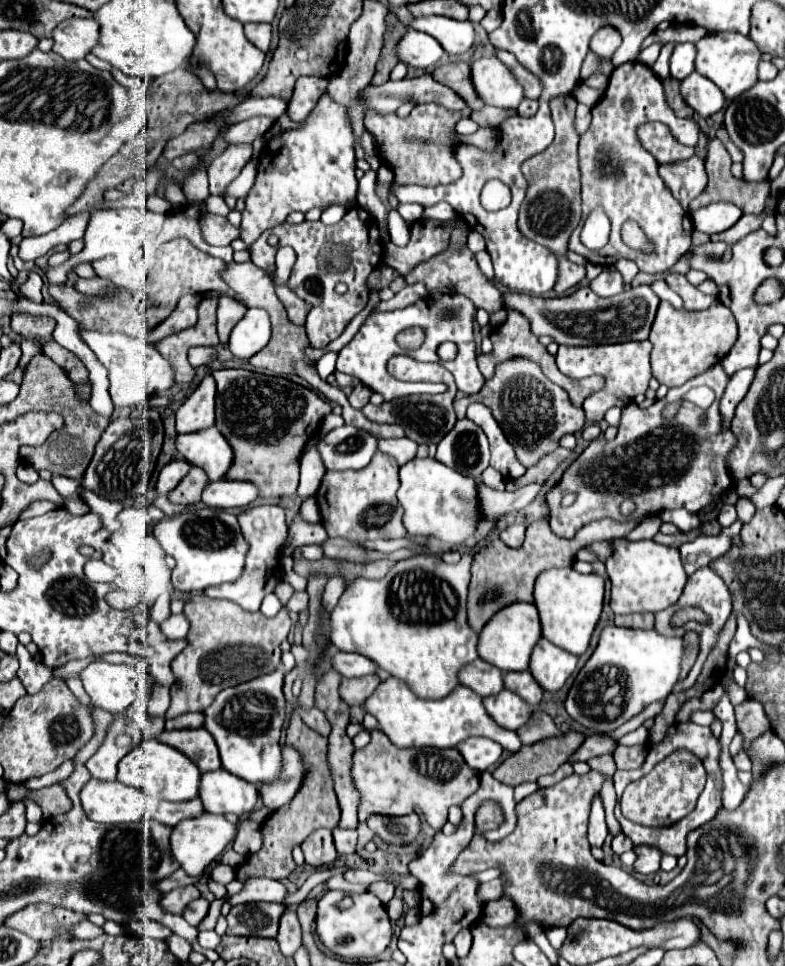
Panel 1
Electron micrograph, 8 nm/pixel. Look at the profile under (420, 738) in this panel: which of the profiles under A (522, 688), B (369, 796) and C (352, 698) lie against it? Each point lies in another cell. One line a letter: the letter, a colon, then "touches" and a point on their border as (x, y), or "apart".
A: apart
B: touches (413, 745)
C: touches (371, 693)

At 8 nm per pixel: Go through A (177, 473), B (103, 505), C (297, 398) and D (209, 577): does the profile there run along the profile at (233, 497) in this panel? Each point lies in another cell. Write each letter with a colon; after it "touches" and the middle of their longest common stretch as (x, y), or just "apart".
A: apart
B: apart
C: touches (246, 480)
D: touches (212, 506)

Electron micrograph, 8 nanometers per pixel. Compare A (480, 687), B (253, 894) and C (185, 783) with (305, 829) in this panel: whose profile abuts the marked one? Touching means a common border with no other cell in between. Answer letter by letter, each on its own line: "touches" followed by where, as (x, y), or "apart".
A: apart
B: touches (262, 876)
C: apart

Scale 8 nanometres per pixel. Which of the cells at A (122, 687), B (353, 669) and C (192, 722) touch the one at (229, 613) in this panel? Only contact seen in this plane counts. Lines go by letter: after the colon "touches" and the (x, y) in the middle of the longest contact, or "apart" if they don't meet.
A: apart
B: apart
C: touches (183, 713)

